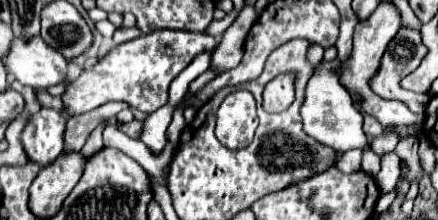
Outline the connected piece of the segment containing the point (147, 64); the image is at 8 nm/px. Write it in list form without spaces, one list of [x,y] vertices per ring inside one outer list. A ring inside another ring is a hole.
[[[159,29],[155,33],[121,43],[95,65],[83,69],[83,73],[67,85],[65,93],[61,95],[63,111],[67,117],[71,117],[89,112],[109,101],[125,101],[132,108],[151,114],[167,103],[169,83],[193,61],[193,57],[215,49],[215,45],[217,41],[211,35],[179,31],[171,33],[169,29]]]

